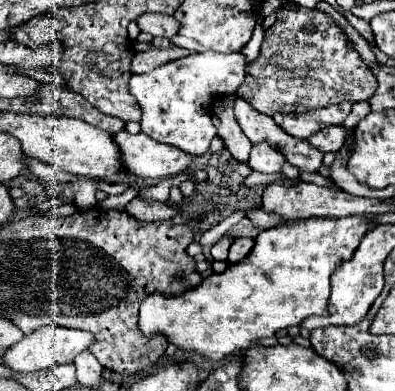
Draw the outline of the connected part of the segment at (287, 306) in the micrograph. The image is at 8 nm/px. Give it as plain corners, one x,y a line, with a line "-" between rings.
347,216
347,218
309,218
299,220
297,224
285,224
277,228
263,230
255,246
243,262
229,264
223,274
209,274
199,286
185,290
183,294
169,296
163,292
153,292
141,304
139,312
139,330
145,338
165,336
169,344
175,344
181,350
197,352
207,360
221,362
225,356
247,350
249,346
257,344
259,338
275,336
277,330
299,326
311,314
323,316
327,312
329,300
329,278
335,272
341,260
347,260
353,250
357,250
363,234
373,228
373,224
365,222
361,216

